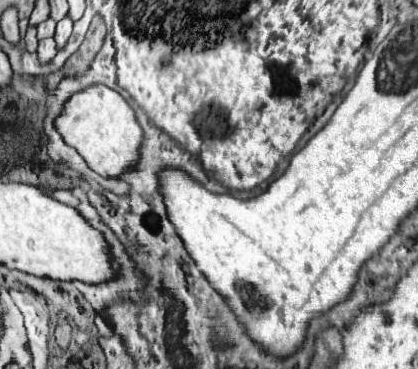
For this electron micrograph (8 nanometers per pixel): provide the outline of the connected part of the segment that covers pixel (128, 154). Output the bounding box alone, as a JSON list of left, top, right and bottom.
[54,85,142,177]

